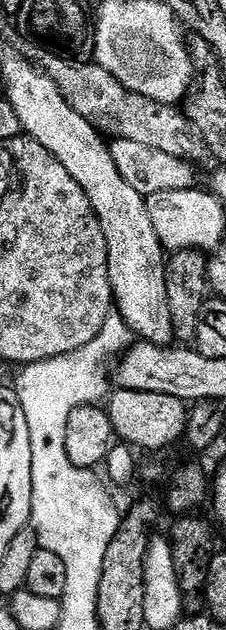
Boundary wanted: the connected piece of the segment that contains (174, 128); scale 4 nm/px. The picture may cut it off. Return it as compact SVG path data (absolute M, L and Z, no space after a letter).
M49 51L43 55L38 60L39 67L48 73L54 86L62 90L62 98L66 98L69 106L78 110L78 114L82 114L82 118L89 120L101 133L121 140L133 140L141 146L150 146L150 150L162 150L162 154L174 154L174 158L189 162L208 156L208 147L198 126L194 126L179 107L159 104L126 90L122 82L95 62L66 60Z

